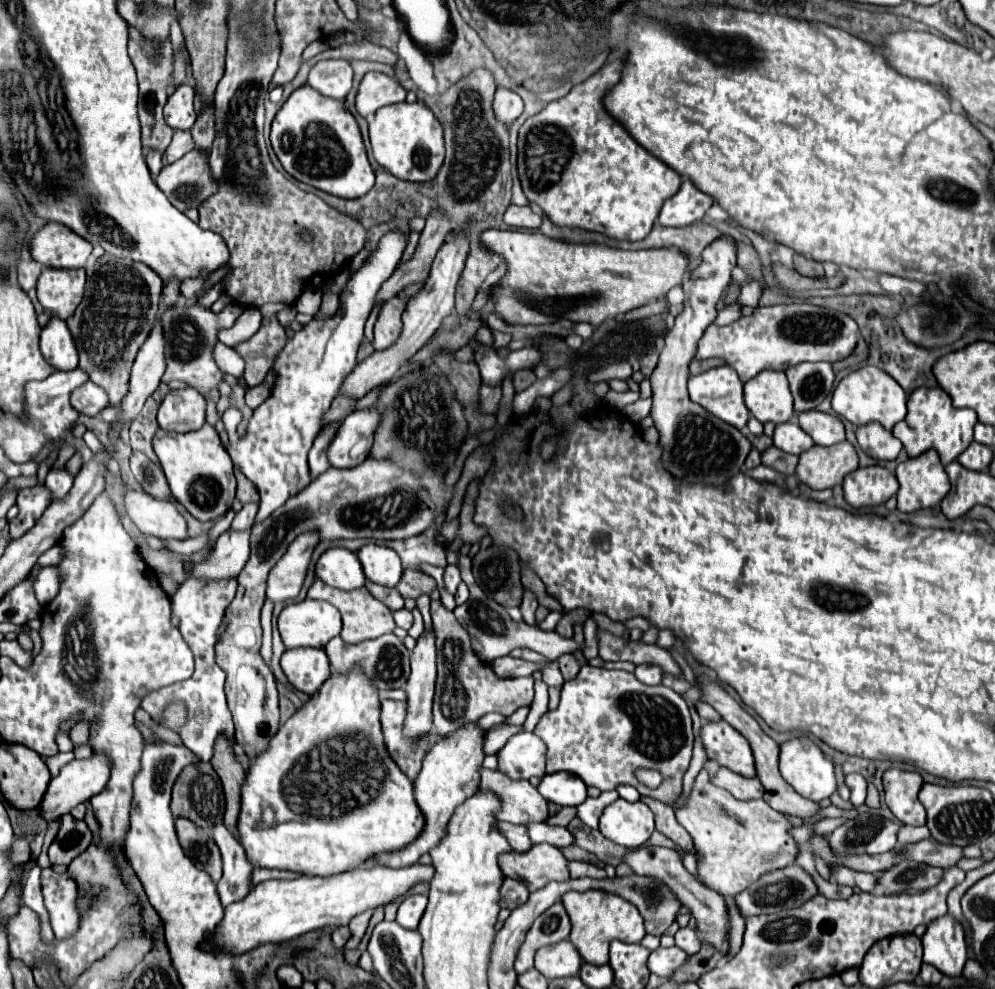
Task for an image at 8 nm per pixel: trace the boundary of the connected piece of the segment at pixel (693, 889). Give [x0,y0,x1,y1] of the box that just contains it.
[623,846,729,954]

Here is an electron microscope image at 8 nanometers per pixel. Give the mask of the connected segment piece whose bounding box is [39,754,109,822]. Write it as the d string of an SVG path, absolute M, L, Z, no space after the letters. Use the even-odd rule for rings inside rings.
M93 754L89 760L71 760L69 764L65 764L61 768L59 776L51 778L51 782L47 786L47 792L45 792L45 796L43 796L41 804L39 804L39 816L45 822L61 818L63 814L71 812L71 808L75 808L77 804L87 802L95 794L99 794L105 788L107 780L109 780L109 760L105 756Z

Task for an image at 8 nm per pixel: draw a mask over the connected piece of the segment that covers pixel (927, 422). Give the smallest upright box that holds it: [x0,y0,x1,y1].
[893,388,977,464]

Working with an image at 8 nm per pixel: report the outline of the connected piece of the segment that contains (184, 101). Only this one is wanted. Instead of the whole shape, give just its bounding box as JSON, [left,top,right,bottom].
[165,84,197,130]

